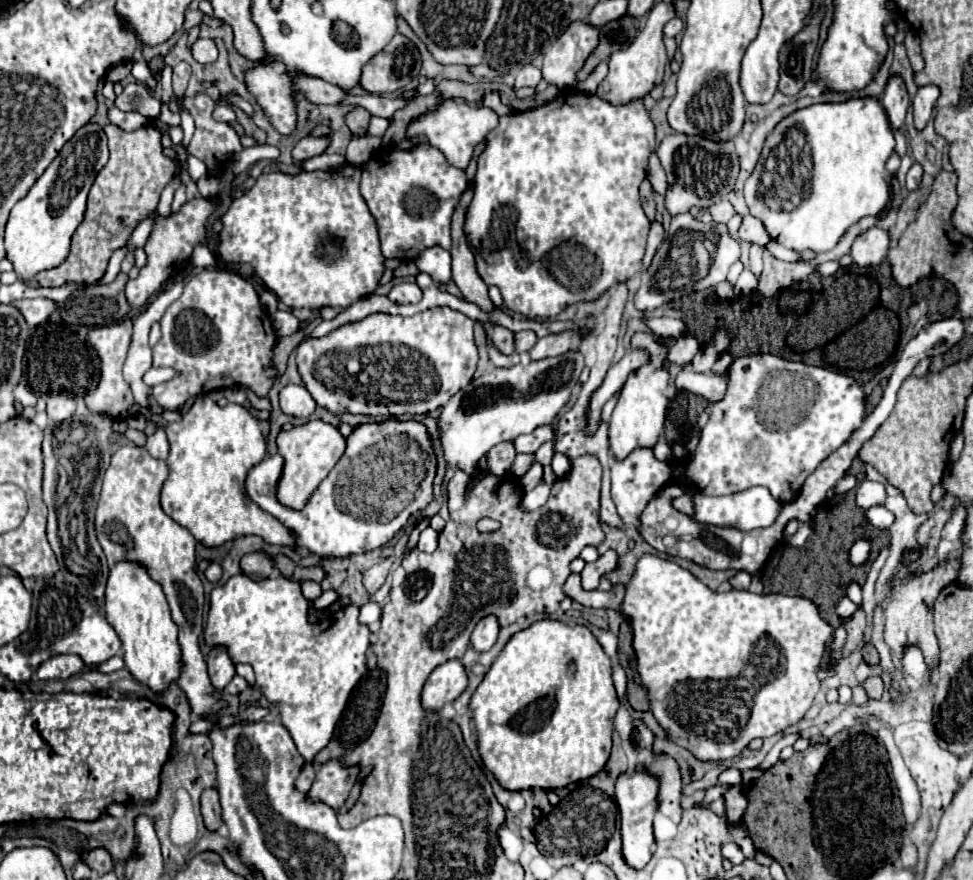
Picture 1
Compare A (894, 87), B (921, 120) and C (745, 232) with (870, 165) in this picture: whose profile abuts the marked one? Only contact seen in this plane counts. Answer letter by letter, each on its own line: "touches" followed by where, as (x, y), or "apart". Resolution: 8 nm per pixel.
A: touches (887, 114)
B: apart
C: touches (763, 225)

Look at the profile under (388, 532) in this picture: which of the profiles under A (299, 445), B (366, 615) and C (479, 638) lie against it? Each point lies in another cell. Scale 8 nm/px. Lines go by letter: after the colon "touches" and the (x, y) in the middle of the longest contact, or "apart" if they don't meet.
A: touches (317, 486)
B: apart
C: apart

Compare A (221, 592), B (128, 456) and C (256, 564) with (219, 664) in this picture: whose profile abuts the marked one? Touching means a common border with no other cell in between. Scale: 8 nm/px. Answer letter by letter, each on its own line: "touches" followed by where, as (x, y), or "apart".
A: touches (227, 652)
B: touches (209, 678)
C: apart

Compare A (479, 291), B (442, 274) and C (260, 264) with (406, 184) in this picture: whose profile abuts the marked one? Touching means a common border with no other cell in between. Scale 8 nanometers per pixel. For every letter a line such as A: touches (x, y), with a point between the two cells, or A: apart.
A: touches (451, 218)
B: touches (432, 247)
C: touches (371, 214)

